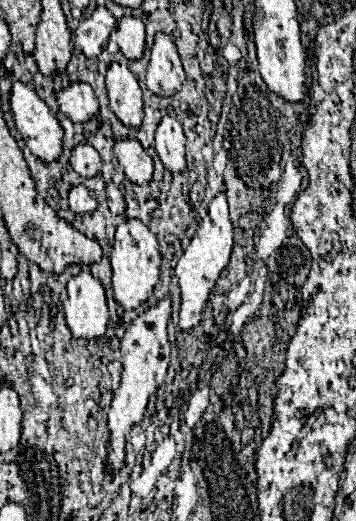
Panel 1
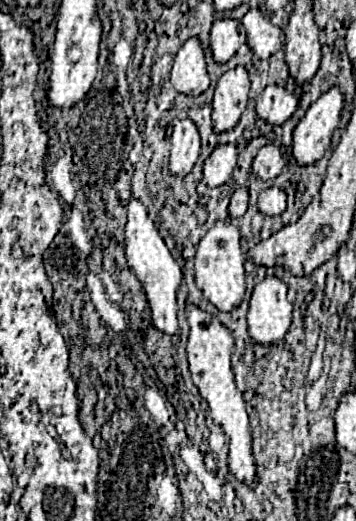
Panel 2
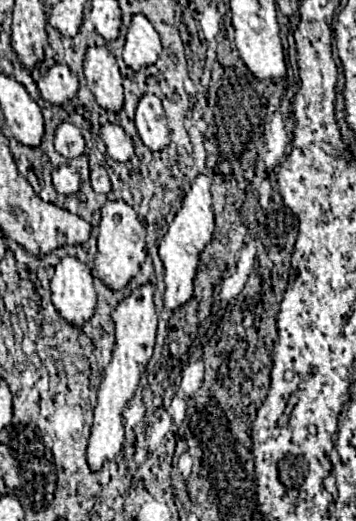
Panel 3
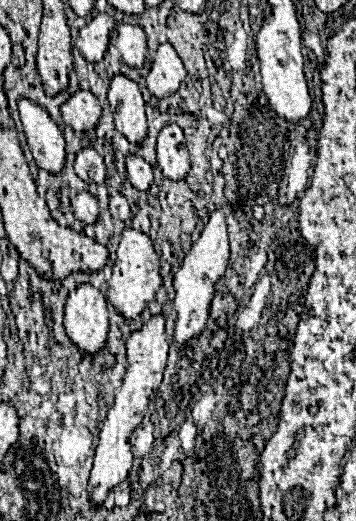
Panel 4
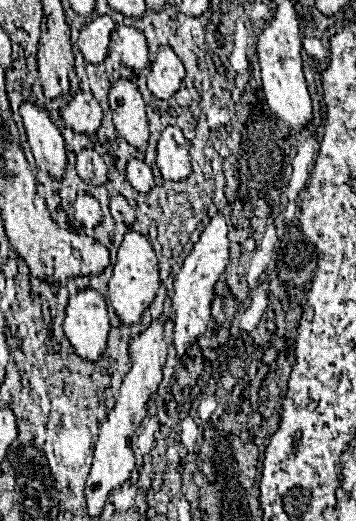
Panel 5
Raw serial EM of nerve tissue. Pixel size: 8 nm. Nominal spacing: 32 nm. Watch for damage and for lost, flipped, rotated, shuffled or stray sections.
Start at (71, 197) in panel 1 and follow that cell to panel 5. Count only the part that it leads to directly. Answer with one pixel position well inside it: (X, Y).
(87, 210)

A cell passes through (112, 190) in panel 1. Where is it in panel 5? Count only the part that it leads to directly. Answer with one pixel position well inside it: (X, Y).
(121, 210)

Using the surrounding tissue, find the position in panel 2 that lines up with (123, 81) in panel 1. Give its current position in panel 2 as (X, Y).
(232, 81)

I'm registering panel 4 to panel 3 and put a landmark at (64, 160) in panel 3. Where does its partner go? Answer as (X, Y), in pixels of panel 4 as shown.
(83, 184)

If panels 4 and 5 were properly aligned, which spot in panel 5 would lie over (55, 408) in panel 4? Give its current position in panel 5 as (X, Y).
(55, 408)

